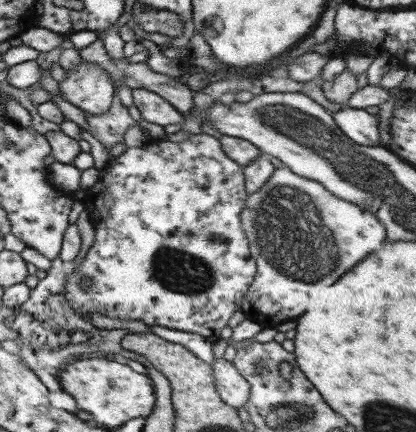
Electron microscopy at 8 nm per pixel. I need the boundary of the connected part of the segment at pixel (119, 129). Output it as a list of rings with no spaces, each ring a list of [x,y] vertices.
[[[110,74],[108,75],[114,87],[112,106],[106,114],[90,115],[87,118],[92,135],[107,148],[122,144],[126,130],[133,125],[138,125],[138,122],[128,112],[128,107],[122,104],[117,87],[114,84],[114,78]]]

